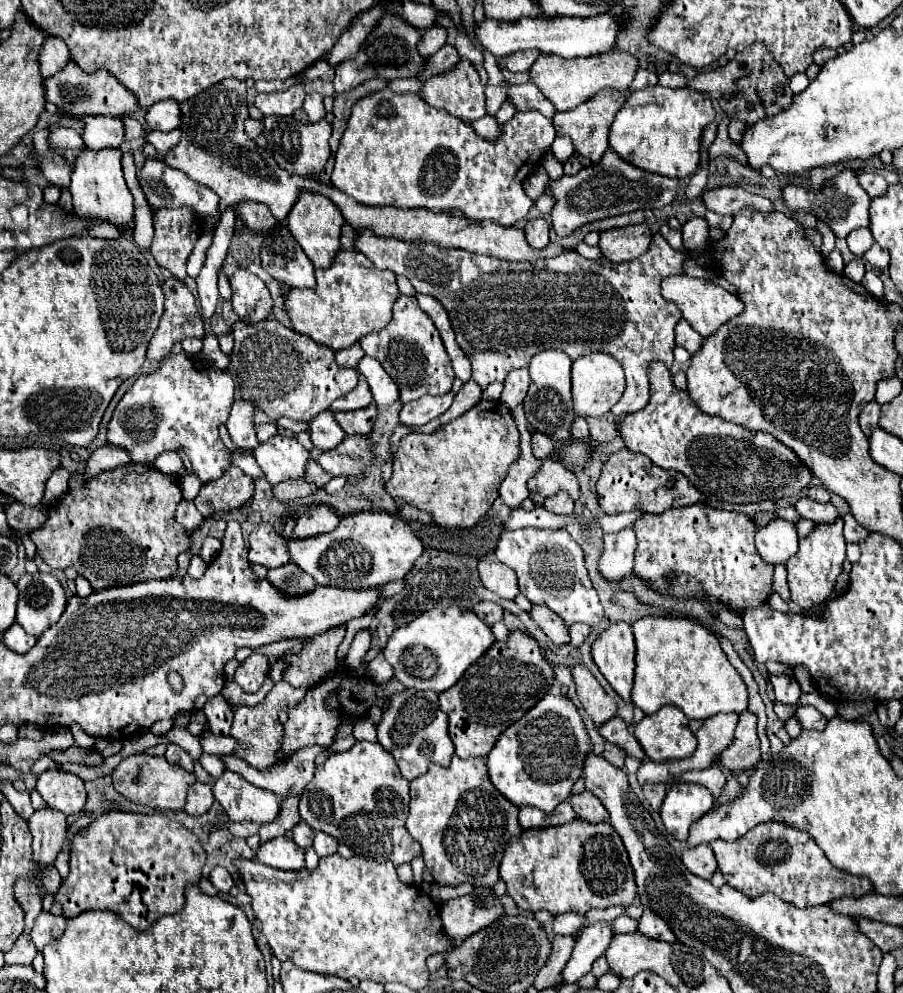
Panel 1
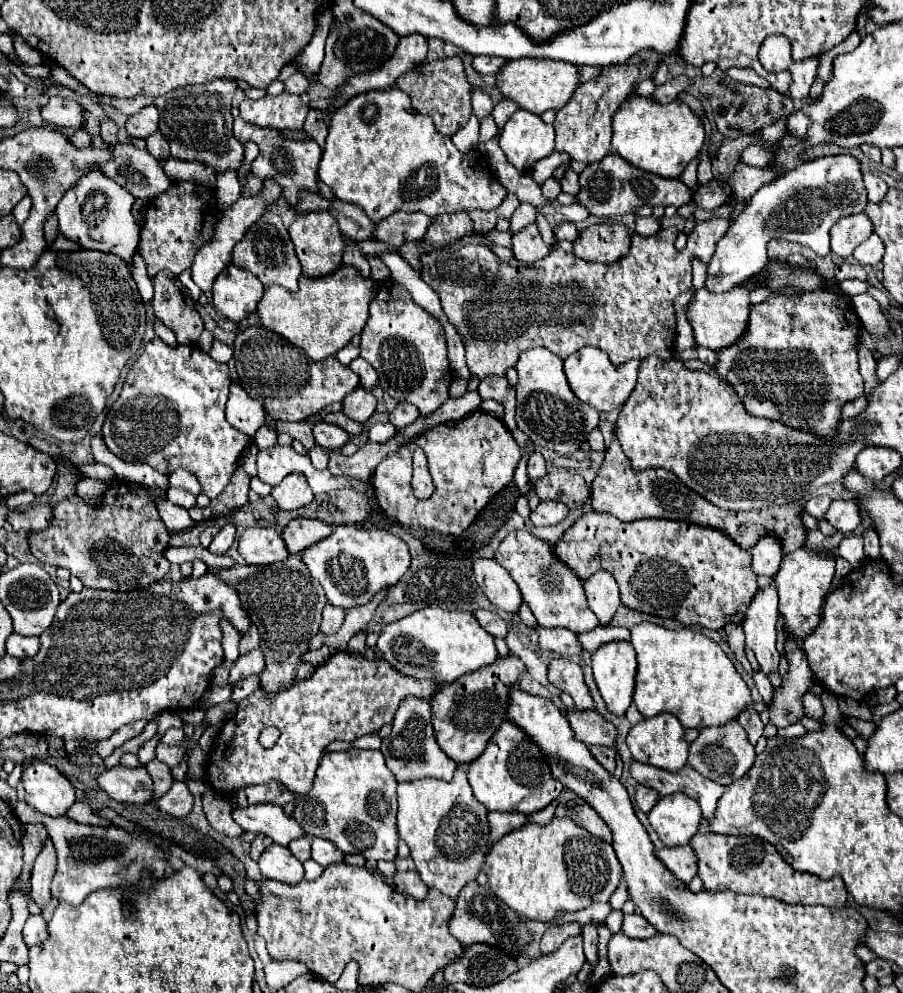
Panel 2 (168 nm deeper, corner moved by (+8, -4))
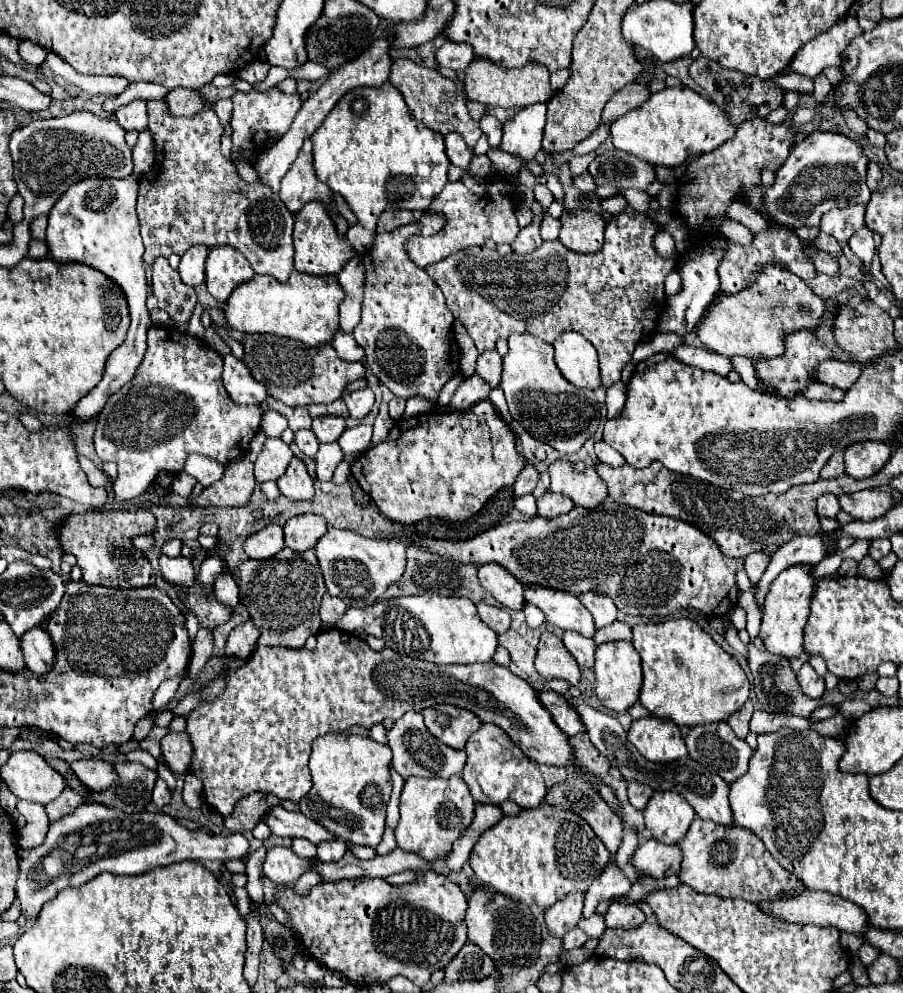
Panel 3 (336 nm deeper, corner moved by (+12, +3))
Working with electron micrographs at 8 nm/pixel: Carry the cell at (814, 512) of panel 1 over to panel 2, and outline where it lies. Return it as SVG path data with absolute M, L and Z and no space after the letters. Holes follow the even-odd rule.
M833 500L825 520L831 522L839 532L853 532L861 524L861 508L855 500Z

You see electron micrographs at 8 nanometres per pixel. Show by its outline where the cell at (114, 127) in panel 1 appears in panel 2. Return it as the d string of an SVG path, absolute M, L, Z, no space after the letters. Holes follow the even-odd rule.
M59 96L49 98L49 102L41 106L41 118L57 128L81 128L81 112L83 108L77 102Z

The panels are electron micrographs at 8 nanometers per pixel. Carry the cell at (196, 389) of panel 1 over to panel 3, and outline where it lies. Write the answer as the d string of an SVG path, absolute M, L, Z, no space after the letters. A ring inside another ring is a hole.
M153 325L147 333L147 353L139 365L135 377L121 387L105 403L99 413L97 431L95 431L95 449L101 461L115 461L119 475L113 485L115 499L127 503L129 499L139 497L155 479L157 471L179 473L183 461L189 453L199 453L209 459L215 459L221 465L227 465L231 459L245 455L249 451L249 441L255 437L261 407L239 407L227 399L227 391L221 383L223 357L207 347L201 339L195 339L187 331L179 331L173 325Z

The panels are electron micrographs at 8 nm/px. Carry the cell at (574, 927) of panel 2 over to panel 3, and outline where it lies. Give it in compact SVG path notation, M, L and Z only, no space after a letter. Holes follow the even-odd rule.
M571 893L567 899L555 903L545 911L545 923L553 937L563 937L577 927L583 909L583 893Z

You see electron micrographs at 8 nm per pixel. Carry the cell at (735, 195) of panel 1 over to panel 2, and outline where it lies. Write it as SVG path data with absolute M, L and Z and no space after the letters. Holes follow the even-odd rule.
M609 154L601 162L589 164L579 176L581 192L577 194L579 204L587 206L595 216L617 216L617 214L633 214L637 206L683 206L693 200L693 192L679 178L663 178L653 176L651 172L639 170L631 166L627 160L619 158L619 154Z

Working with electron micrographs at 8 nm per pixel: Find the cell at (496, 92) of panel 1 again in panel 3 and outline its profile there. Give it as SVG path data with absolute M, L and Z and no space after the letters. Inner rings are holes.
M447 133L445 135L445 147L447 147L447 155L451 159L453 165L457 167L467 167L471 161L471 149L463 143L463 137L457 133Z

